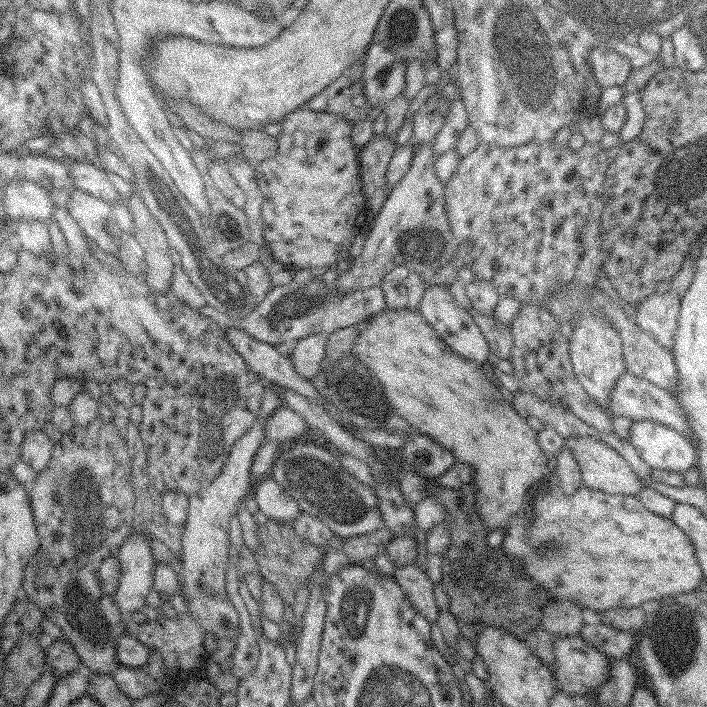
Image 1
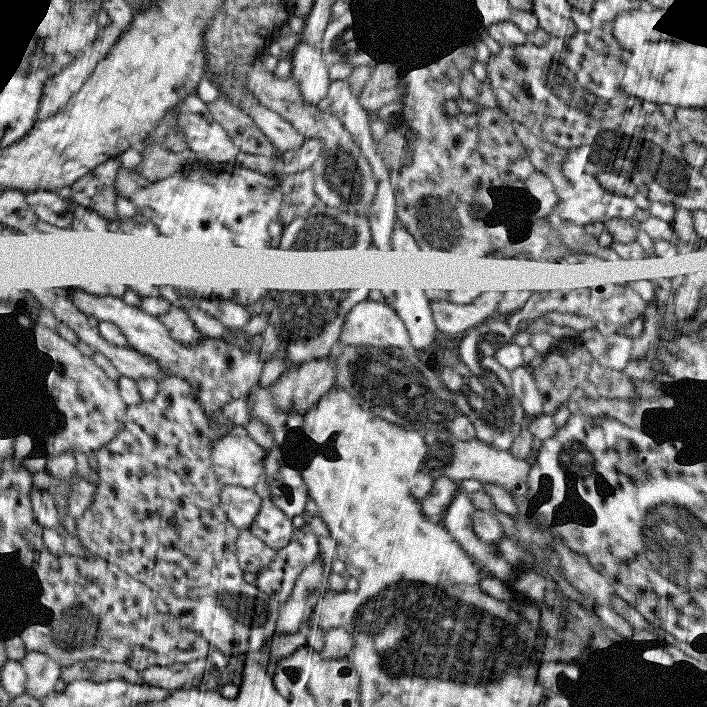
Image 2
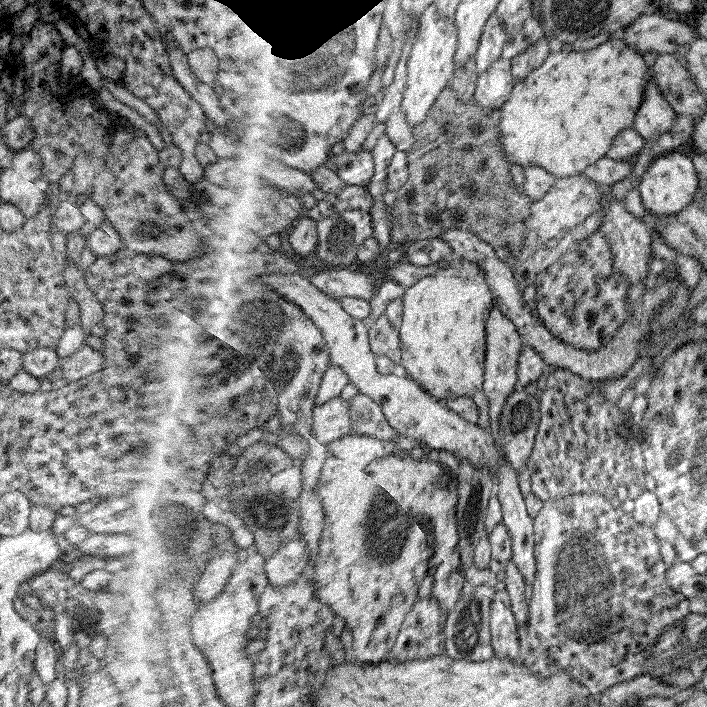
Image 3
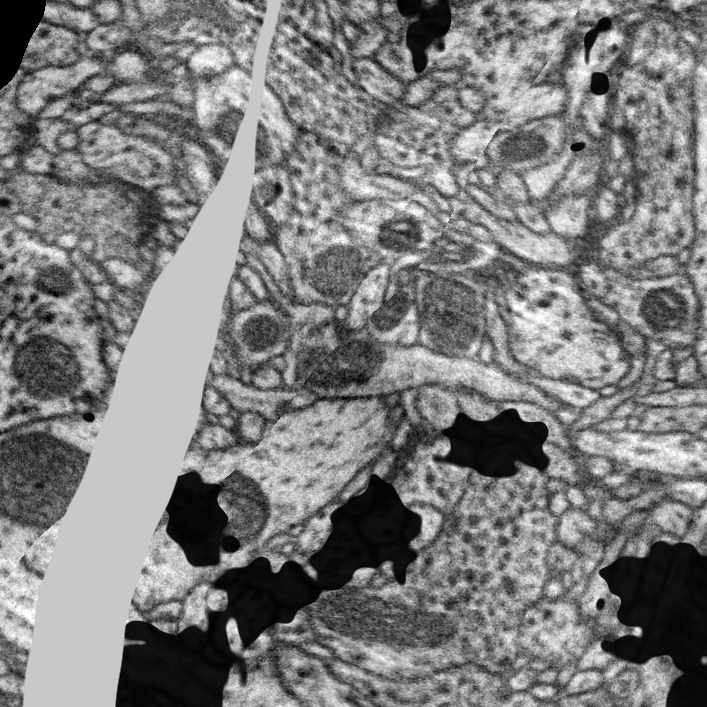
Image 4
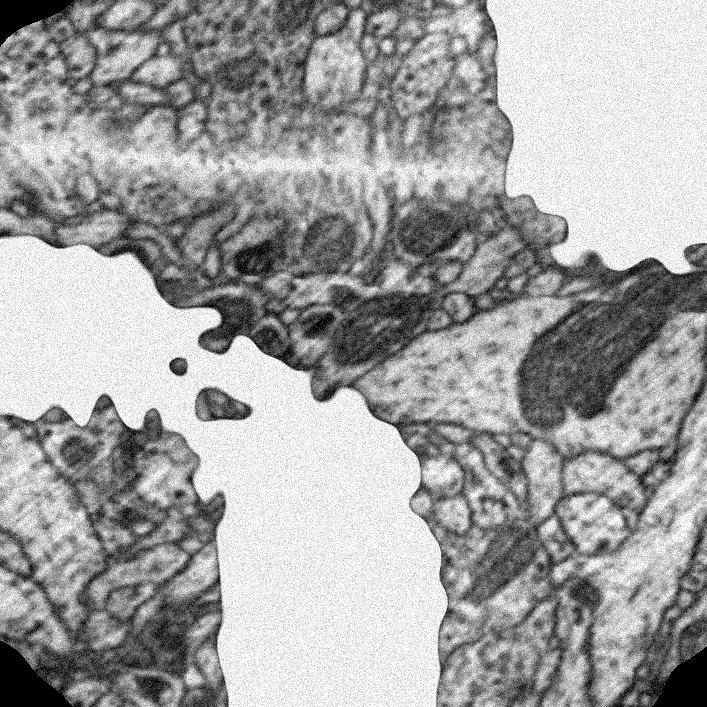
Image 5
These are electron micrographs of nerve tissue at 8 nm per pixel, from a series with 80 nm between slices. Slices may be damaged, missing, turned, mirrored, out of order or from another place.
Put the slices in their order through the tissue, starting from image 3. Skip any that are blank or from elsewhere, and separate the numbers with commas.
3, 1, 2, 5, 4

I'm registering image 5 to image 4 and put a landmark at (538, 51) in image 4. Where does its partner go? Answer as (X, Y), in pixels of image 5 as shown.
(16, 186)

